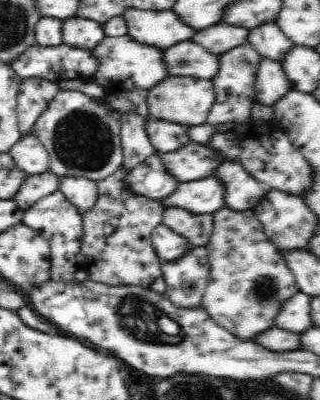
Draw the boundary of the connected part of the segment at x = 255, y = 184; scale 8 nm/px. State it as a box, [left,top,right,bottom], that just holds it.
[214,161,270,211]

